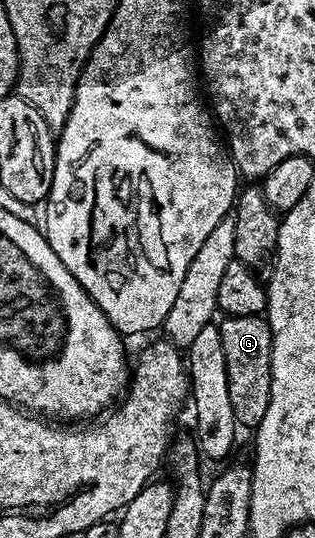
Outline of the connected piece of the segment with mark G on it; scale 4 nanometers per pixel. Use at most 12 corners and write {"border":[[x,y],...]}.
{"border":[[264,316],[225,317],[231,411],[242,430],[271,403],[273,332]]}

